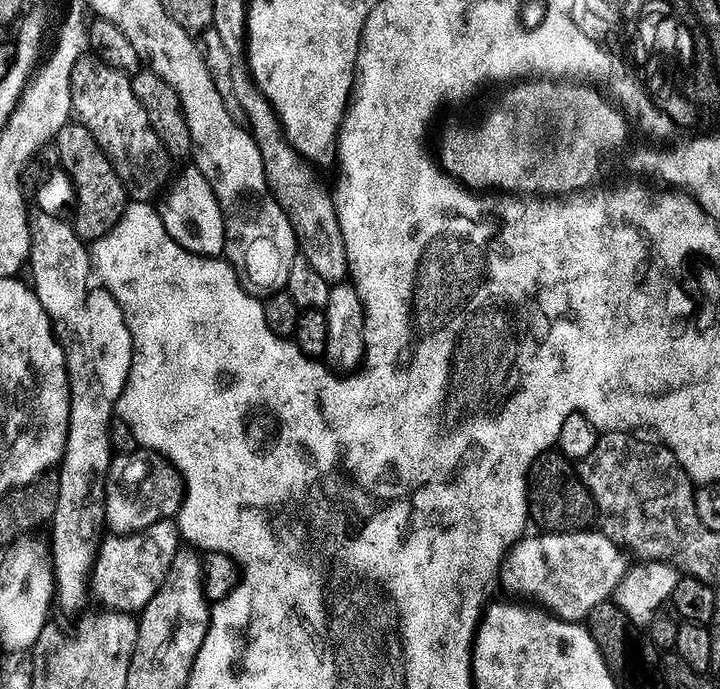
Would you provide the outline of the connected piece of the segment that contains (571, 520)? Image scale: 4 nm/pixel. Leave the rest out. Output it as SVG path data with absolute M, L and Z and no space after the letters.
M560 450L544 452L528 476L528 515L531 523L545 533L587 532L598 520L596 499L582 482L577 465Z

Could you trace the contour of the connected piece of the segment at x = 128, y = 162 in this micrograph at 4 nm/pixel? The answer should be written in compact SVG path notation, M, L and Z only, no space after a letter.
M81 56L74 68L72 110L75 119L88 127L98 146L102 146L104 153L112 159L112 165L128 189L129 197L138 204L152 204L155 196L160 191L163 193L173 179L173 158L158 138L147 110L142 102L138 102L132 76L96 56Z

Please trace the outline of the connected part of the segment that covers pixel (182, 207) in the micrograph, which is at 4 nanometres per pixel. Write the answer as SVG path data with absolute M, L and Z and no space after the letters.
M188 166L188 169L179 176L180 173L175 177L167 193L168 201L165 202L164 208L162 207L164 225L170 238L174 238L178 246L196 256L223 257L226 246L224 211L210 182L206 182L204 175L195 166Z

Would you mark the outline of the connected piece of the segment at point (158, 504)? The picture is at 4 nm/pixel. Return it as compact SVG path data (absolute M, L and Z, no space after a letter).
M135 450L116 456L103 481L104 515L106 524L117 536L132 536L150 526L172 520L184 500L184 483L180 473L160 455L151 450Z

